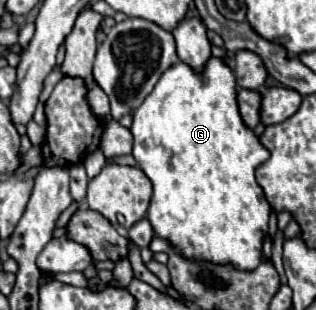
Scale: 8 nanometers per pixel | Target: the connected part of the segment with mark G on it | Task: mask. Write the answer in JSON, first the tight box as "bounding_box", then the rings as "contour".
{"bounding_box":[133,56,271,270],"contour":[[[211,56],[201,74],[195,74],[183,62],[167,68],[153,92],[133,112],[133,158],[153,184],[147,218],[159,238],[167,240],[183,258],[255,270],[261,264],[261,246],[271,214],[271,206],[255,182],[255,168],[267,160],[269,152],[243,124],[235,86],[233,70],[215,56]]]}

